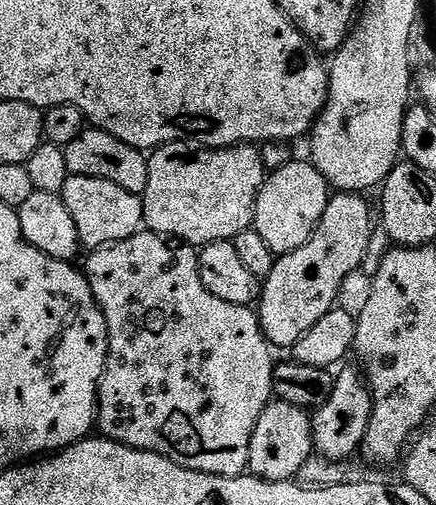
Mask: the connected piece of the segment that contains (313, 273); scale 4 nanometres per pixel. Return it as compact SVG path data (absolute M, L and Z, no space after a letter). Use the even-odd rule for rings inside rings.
M350 192L333 195L312 237L298 250L279 257L274 270L263 280L258 292L258 315L264 337L273 349L291 350L318 318L337 307L336 299L348 276L361 271L374 231L374 208L364 199L363 195Z

